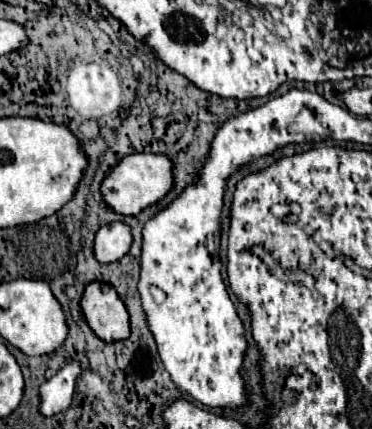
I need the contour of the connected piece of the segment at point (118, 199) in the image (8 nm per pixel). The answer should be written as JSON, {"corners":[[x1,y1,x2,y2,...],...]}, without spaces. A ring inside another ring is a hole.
{"corners":[[141,152,141,154,129,154,121,158,101,182,99,190,103,196,103,204,117,214,139,214,143,208,155,204,171,190,173,184,171,168,173,168,171,160,161,154]]}

